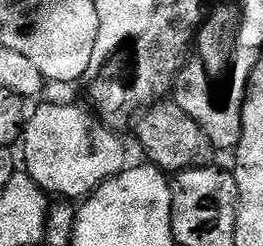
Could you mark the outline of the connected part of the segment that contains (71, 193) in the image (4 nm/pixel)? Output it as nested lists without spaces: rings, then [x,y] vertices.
[[[46,102],[35,110],[33,107],[22,131],[20,158],[26,161],[29,181],[58,200],[85,200],[100,184],[128,166],[126,150],[114,135],[117,133],[86,110],[62,102]]]

